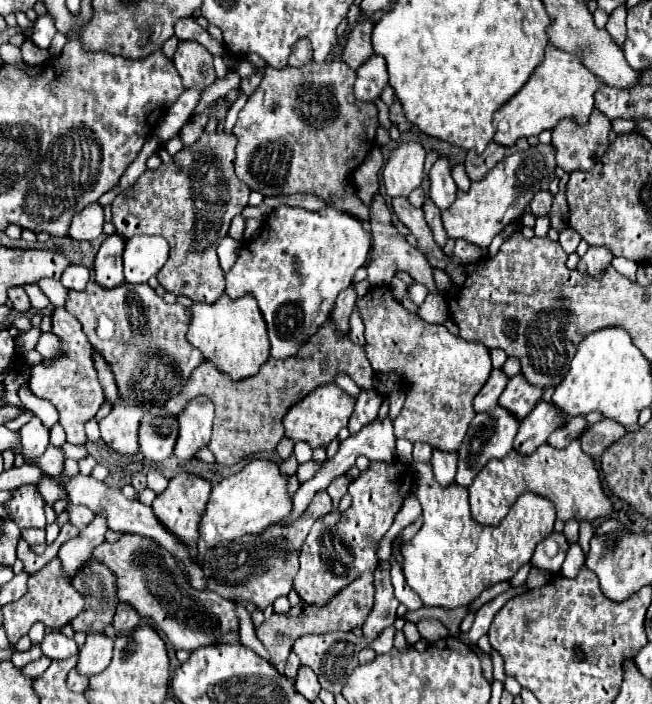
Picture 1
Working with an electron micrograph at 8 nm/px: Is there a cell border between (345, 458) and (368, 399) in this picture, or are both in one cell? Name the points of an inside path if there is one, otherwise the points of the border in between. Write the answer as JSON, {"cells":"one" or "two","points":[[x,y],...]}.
{"cells":"two","points":[[351,435],[355,435],[355,433],[358,433],[365,425],[368,425],[369,423],[371,423],[371,421],[374,421],[376,418],[378,418]]}

